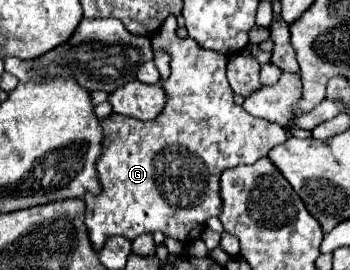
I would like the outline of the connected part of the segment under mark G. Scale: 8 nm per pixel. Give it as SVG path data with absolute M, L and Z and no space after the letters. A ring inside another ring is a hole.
M167 17L163 27L151 37L153 49L161 49L171 57L171 75L163 81L167 91L165 109L153 121L129 119L119 113L111 113L105 119L99 119L105 133L101 157L97 159L97 177L101 181L101 193L85 195L87 211L85 225L89 229L89 239L95 251L103 249L105 241L113 235L121 235L129 241L141 233L161 231L165 237L173 237L183 245L189 245L201 237L205 221L209 217L221 215L221 193L219 177L225 169L237 165L249 165L269 153L275 145L285 143L287 129L273 121L253 117L245 113L241 105L233 101L233 89L227 83L225 67L227 57L213 53L211 49L201 49L191 37L177 37L177 19Z

